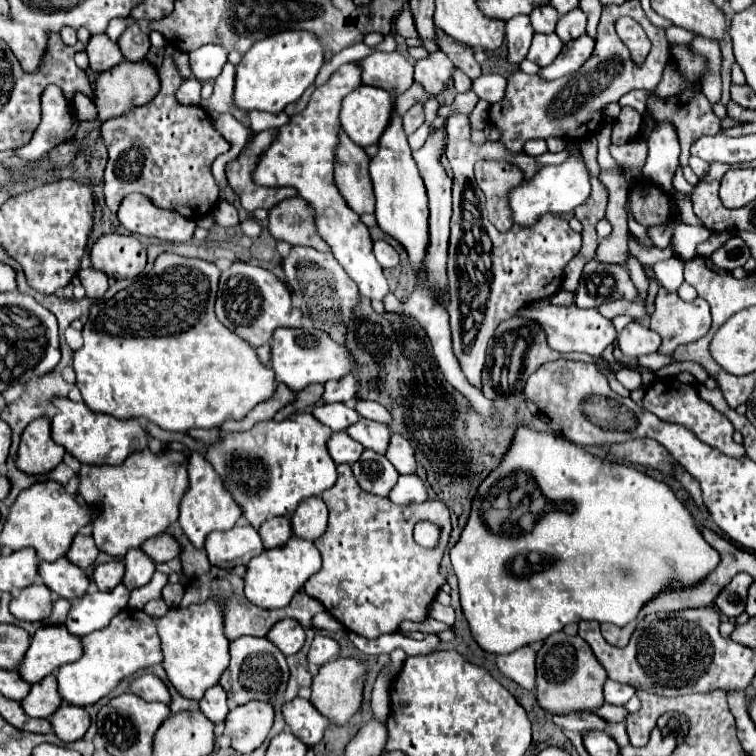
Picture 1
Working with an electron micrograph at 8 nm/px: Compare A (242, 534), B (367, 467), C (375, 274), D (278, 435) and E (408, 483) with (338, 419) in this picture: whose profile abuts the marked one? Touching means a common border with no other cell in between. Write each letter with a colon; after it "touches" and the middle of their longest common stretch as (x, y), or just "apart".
A: apart
B: apart
C: apart
D: touches (319, 421)
E: apart

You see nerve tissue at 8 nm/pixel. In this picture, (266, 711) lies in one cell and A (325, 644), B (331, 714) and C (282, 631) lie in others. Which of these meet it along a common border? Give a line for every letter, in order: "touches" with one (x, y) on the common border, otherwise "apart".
A: apart
B: apart
C: apart

